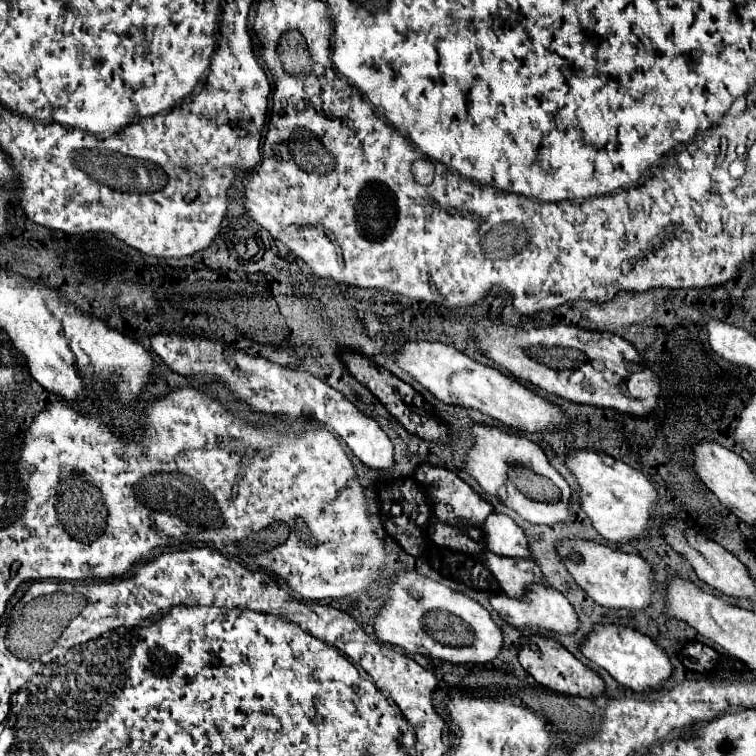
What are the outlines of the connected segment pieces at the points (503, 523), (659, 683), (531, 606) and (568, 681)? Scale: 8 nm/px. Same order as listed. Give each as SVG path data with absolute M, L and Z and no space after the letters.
M493 513L483 525L487 537L487 549L513 559L533 559L529 553L529 543L521 527L507 515Z
M597 625L589 633L581 651L587 659L591 659L593 663L597 663L605 671L609 671L609 675L617 683L629 687L635 693L659 691L663 687L663 683L673 675L673 665L669 661L669 655L665 653L665 649L655 645L653 639L649 639L647 635L621 627L621 625Z
M529 585L525 599L511 599L507 595L489 595L489 599L493 609L499 613L499 617L517 629L541 627L553 635L573 635L581 625L573 605L569 605L569 601L557 589L545 585Z
M531 637L531 639L527 639L527 643L519 651L519 663L523 665L523 669L537 683L541 683L543 687L553 689L557 693L563 693L563 695L591 697L597 691L595 687L605 687L603 679L593 669L589 669L587 665L583 665L579 659L575 659L555 639L543 639L543 637Z

